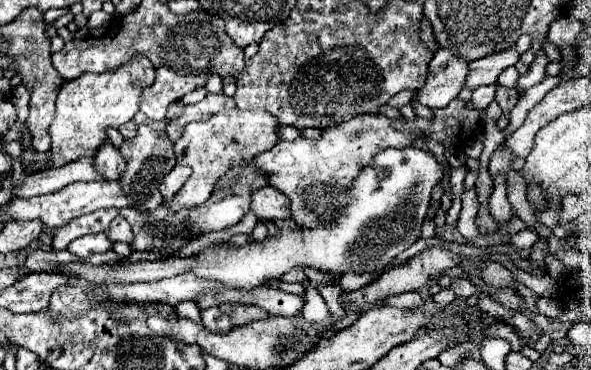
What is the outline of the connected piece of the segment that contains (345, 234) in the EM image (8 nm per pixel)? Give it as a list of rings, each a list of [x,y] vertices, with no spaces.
[[[414,147],[384,149],[368,167],[362,169],[354,183],[352,199],[346,205],[346,215],[338,217],[332,227],[318,229],[280,229],[278,237],[268,237],[264,243],[246,243],[242,247],[230,247],[226,243],[210,245],[188,259],[164,259],[164,261],[128,261],[128,263],[66,263],[56,265],[50,273],[64,277],[84,279],[92,285],[108,281],[116,283],[142,283],[174,277],[178,273],[196,273],[198,277],[216,279],[234,289],[256,289],[270,279],[280,279],[292,267],[312,267],[316,271],[328,271],[342,275],[344,271],[366,273],[386,267],[398,253],[410,247],[420,237],[420,227],[428,211],[428,199],[432,187],[442,179],[442,165],[428,151]]]

